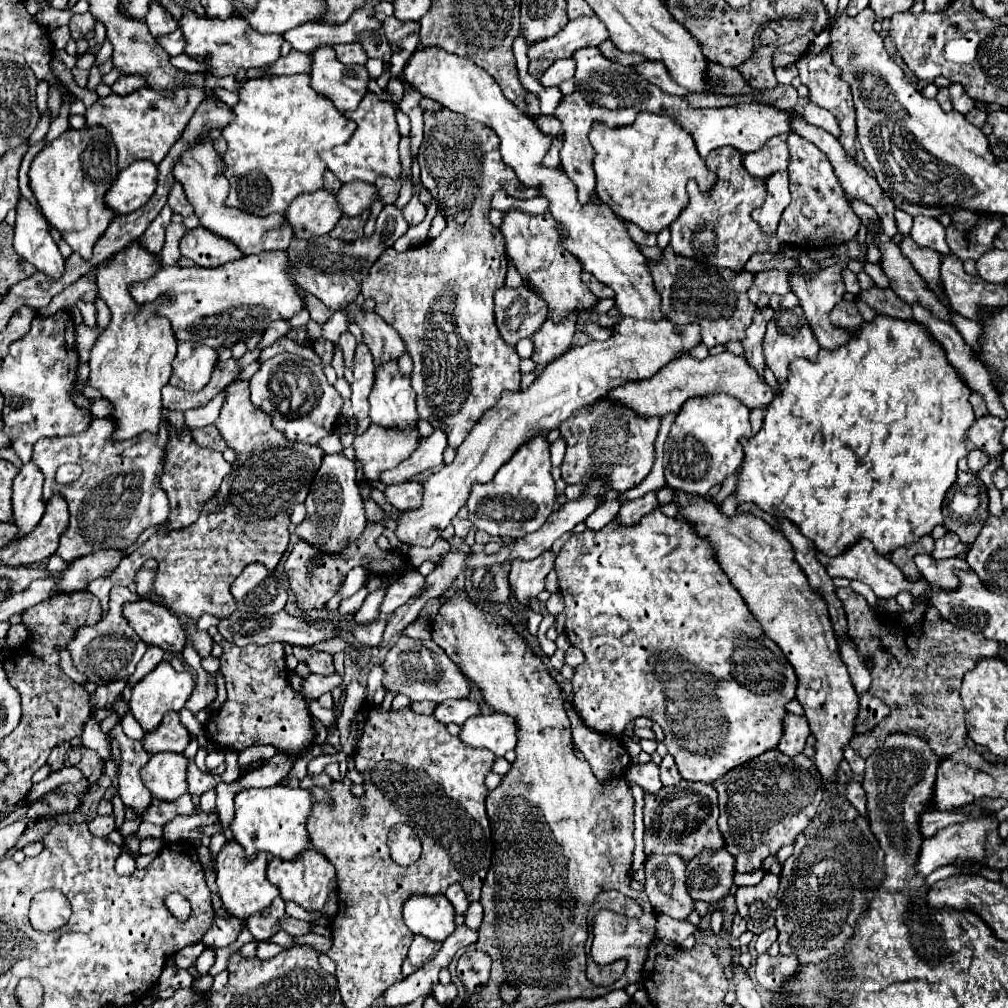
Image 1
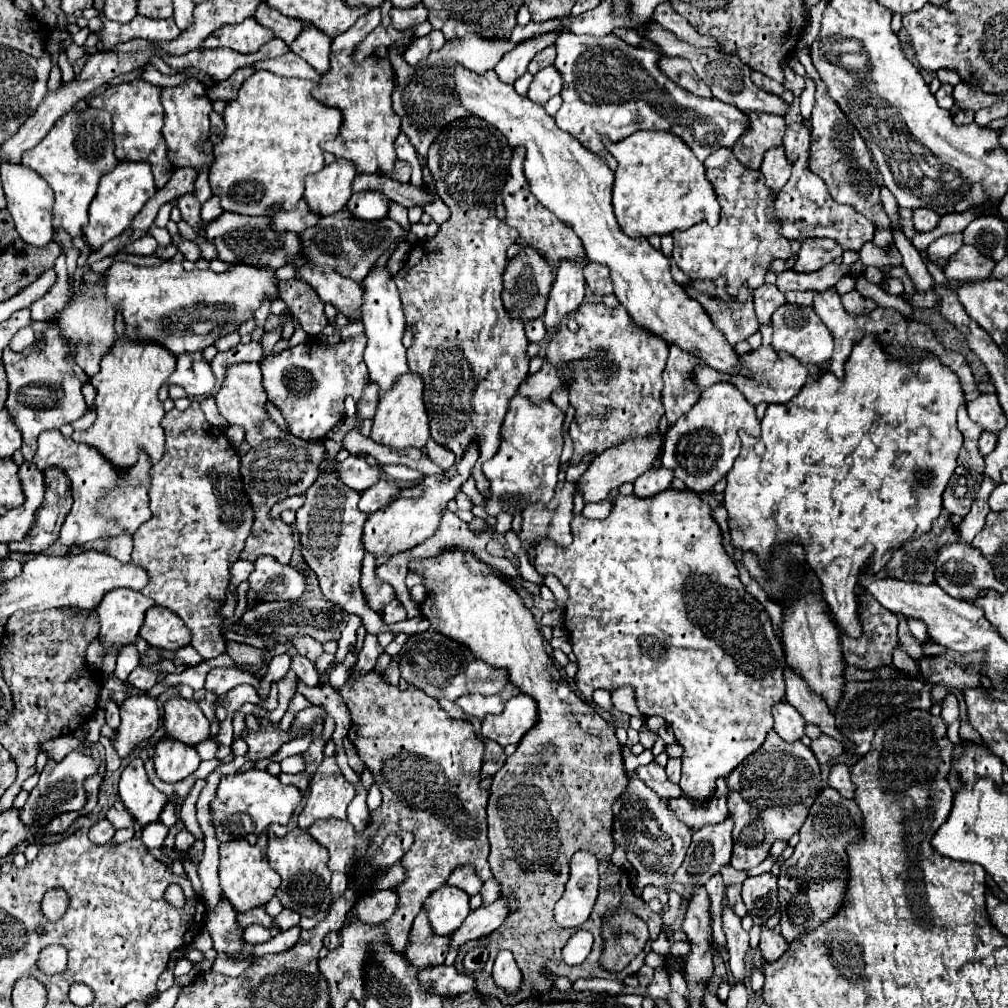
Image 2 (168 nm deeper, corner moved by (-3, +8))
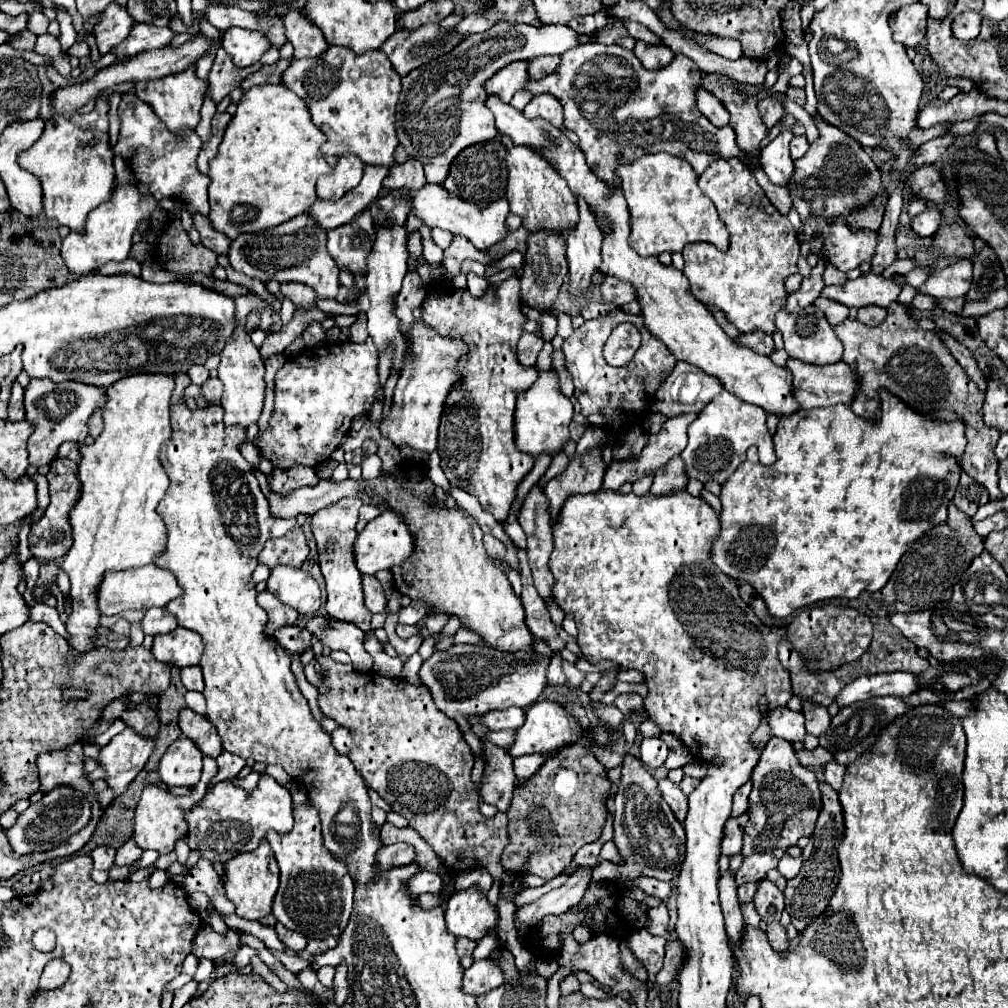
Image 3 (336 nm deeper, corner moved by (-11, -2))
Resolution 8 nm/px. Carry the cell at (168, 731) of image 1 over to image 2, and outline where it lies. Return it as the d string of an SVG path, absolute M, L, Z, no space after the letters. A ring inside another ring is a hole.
M174 697L164 705L164 731L170 739L178 739L186 745L198 745L208 739L210 723L196 701Z

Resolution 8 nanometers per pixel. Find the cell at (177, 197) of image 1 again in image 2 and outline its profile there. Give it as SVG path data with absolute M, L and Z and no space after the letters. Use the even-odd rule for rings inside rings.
M186 193L186 195L178 197L176 207L180 209L182 219L184 219L186 223L190 223L190 225L202 223L202 219L200 219L200 201L196 199L194 193Z

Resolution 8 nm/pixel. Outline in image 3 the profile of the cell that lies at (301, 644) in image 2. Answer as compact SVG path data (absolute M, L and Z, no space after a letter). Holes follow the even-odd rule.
M288 625L288 627L280 627L274 631L276 641L292 655L302 655L304 649L310 647L310 631L300 629L296 625Z

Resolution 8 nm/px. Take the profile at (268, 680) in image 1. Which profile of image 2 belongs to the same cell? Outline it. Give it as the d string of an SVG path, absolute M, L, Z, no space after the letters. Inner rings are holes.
M228 641L226 643L226 653L236 661L236 667L258 667L256 677L262 679L268 671L268 663L264 659L264 649L246 645L246 643L238 643L238 641Z

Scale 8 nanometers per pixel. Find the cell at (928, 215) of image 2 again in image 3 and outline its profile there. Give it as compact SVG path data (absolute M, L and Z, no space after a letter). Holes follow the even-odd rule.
M926 207L912 219L910 225L920 237L932 237L938 231L940 221L942 221L942 211L938 207Z

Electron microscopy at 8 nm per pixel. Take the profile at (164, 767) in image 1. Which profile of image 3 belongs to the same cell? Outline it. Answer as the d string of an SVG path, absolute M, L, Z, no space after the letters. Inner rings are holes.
M180 737L168 747L164 757L160 759L158 773L168 787L190 787L200 779L202 753L188 737Z

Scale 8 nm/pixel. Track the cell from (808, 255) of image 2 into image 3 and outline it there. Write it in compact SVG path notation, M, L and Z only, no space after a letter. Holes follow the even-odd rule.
M828 263L826 271L824 271L824 283L826 283L826 285L842 285L842 283L846 283L846 281L848 281L846 273L838 271L834 265Z

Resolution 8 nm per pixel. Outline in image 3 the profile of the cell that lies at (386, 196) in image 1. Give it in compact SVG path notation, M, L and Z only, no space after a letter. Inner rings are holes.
M412 157L402 165L390 167L390 175L384 179L386 189L412 189L414 191L414 189L420 189L422 185L426 185L422 163L418 163Z

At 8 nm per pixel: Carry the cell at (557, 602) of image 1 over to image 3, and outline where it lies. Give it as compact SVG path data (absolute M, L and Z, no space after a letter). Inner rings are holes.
M514 545L518 559L520 559L520 567L522 567L522 605L526 611L526 627L528 631L532 631L532 635L536 639L544 639L548 643L548 647L558 653L566 647L566 641L562 641L550 621L550 613L542 601L542 597L538 595L536 587L532 585L532 573L528 557L526 557L526 549L520 549Z

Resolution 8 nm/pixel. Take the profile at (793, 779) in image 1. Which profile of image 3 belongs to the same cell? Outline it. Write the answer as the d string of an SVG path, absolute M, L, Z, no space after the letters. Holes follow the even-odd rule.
M772 737L764 747L758 765L752 771L754 789L750 793L750 821L744 829L744 863L736 871L736 883L760 881L770 869L776 869L786 851L796 845L800 837L810 837L822 807L816 775L802 767L796 759L794 747L778 737Z

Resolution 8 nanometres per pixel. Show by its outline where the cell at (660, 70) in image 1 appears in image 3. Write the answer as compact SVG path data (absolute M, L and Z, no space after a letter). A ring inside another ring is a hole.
M698 89L698 109L702 115L706 115L706 119L710 119L710 123L714 123L716 127L726 127L730 121L728 111L724 109L724 105L706 89Z

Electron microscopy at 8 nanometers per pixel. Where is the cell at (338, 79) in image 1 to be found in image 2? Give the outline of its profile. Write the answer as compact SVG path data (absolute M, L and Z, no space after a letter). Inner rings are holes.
M308 25L290 45L290 49L322 75L326 69L330 69L330 45L332 39L326 33L320 33L320 29Z

